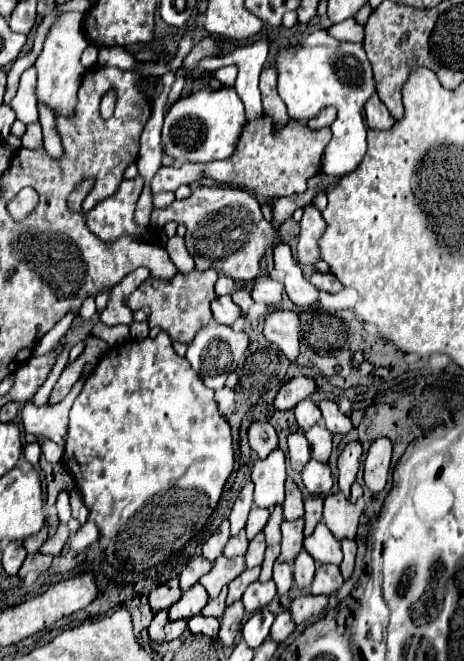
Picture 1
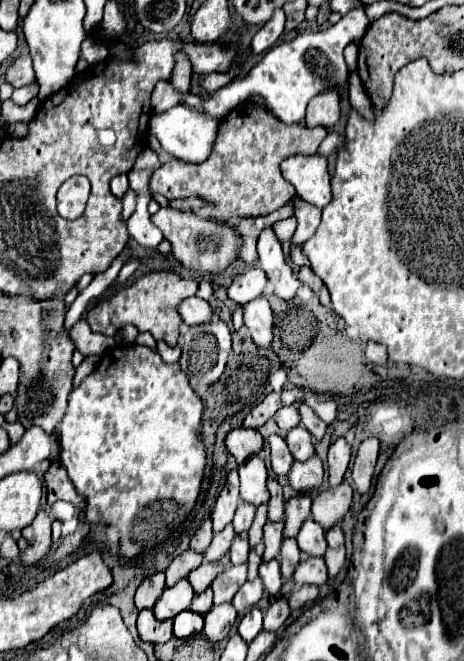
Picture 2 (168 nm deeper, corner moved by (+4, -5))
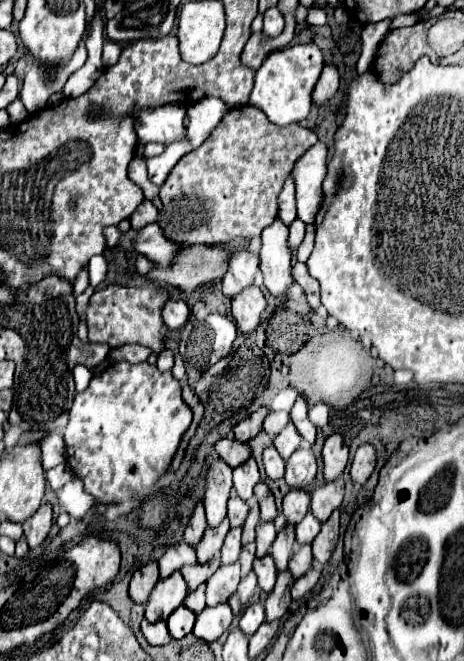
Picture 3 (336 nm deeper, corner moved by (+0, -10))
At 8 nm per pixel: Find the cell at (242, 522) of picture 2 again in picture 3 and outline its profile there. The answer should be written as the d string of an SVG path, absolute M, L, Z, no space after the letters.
M232 493L230 499L228 499L228 521L230 521L230 527L242 527L246 515L248 515L248 505L236 493Z

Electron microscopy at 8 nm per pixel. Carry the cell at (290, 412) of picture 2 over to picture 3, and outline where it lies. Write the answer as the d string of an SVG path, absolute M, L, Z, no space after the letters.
M268 411L264 423L270 425L270 429L262 429L262 431L266 431L266 433L272 437L272 435L276 435L284 425L288 425L288 421L290 421L290 419L288 419L288 413L286 413L286 411Z

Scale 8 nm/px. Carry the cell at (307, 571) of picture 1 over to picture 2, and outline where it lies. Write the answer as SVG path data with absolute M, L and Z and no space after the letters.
M286 538L280 552L280 566L282 566L282 578L292 580L294 570L300 564L300 548L296 544L296 538Z

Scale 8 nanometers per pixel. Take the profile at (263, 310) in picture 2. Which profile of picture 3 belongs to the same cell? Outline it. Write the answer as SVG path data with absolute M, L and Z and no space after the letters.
M256 285L246 287L244 291L240 291L240 295L234 295L230 305L232 317L242 333L250 333L260 325L260 313L264 309L266 309L266 299Z

